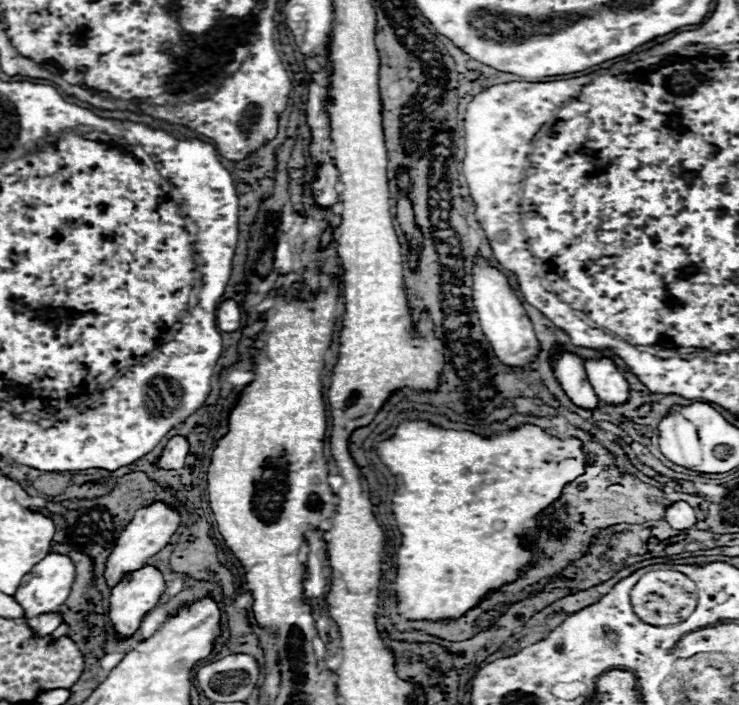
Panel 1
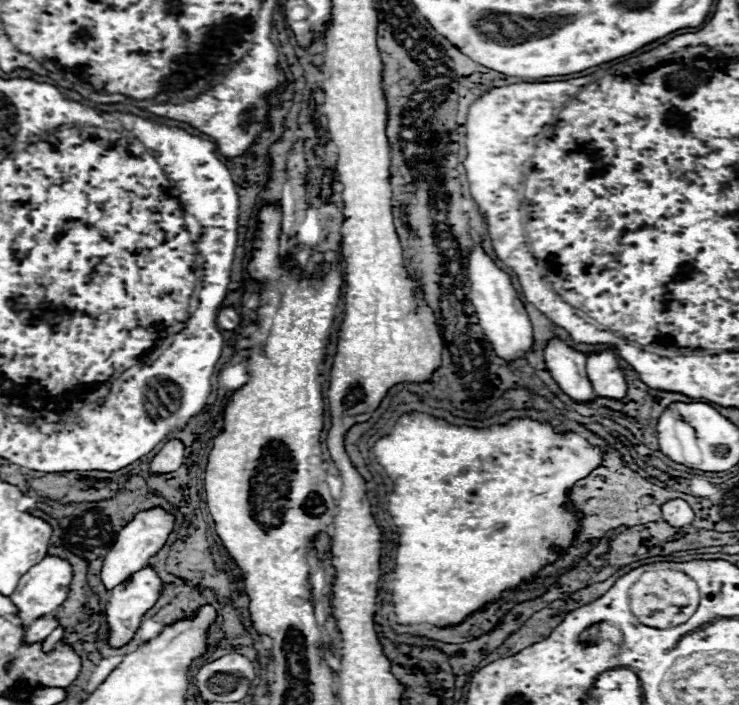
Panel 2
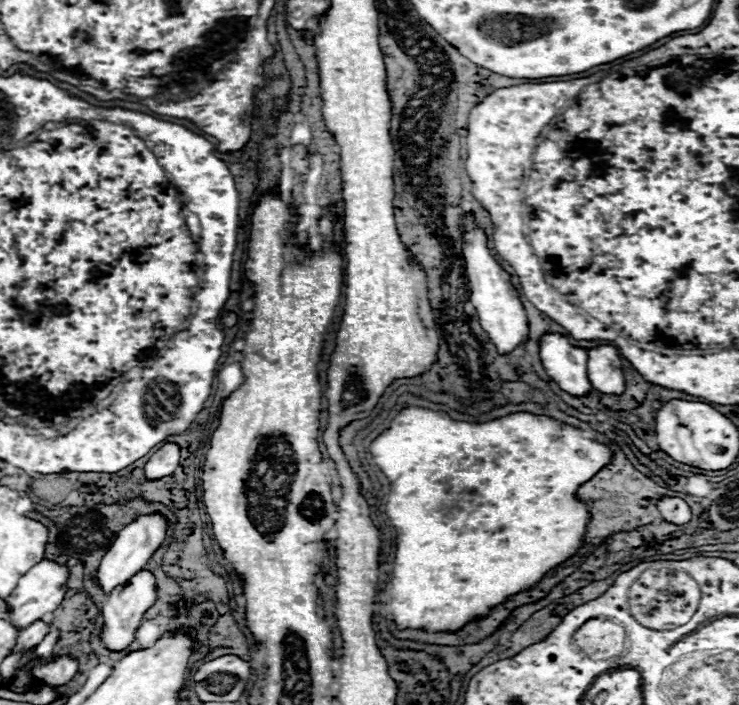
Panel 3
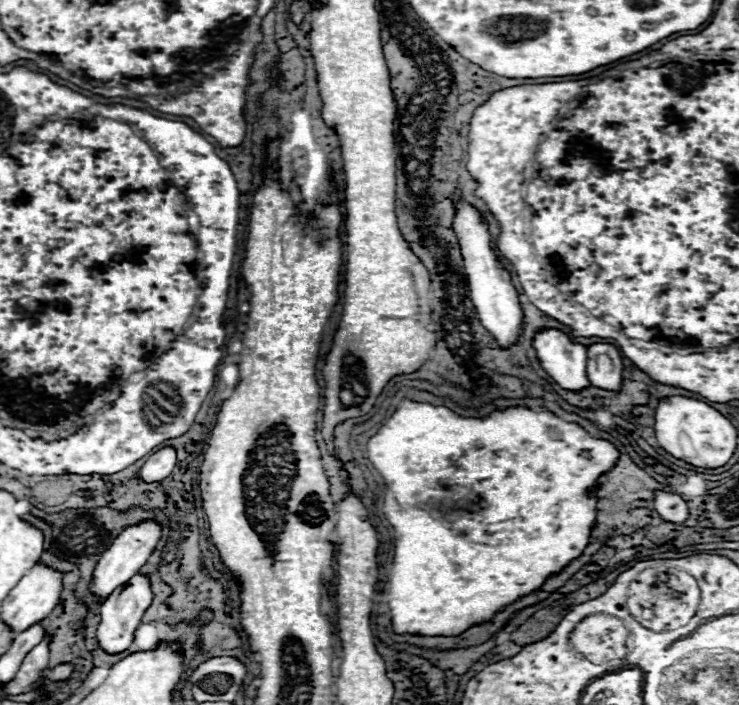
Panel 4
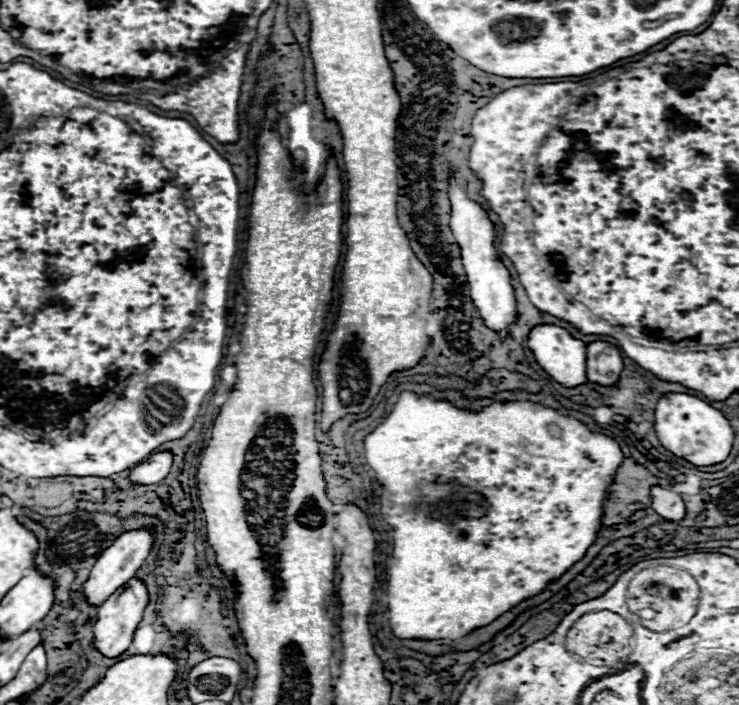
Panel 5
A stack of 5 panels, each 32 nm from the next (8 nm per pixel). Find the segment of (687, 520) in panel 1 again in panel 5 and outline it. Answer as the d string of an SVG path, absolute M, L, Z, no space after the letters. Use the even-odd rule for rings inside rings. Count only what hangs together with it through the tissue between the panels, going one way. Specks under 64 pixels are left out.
M652 486L650 498L652 498L652 508L662 518L668 518L668 520L682 520L684 518L684 510L686 510L684 500L674 488Z

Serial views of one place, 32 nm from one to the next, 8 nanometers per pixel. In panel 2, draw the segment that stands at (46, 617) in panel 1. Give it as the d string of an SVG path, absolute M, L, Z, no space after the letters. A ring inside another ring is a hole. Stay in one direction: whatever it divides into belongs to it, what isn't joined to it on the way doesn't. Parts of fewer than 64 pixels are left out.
M38 618L34 620L32 624L26 626L26 644L34 644L34 642L40 642L44 640L52 630L56 628L56 620L52 618Z

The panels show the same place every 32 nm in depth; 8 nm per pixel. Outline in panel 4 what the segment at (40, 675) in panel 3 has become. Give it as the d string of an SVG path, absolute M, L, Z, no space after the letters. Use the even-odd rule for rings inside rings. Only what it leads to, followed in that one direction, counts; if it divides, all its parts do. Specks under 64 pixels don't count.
M62 664L62 666L54 668L54 670L46 670L44 676L46 676L46 680L66 680L70 676L72 668L74 668L72 664Z

